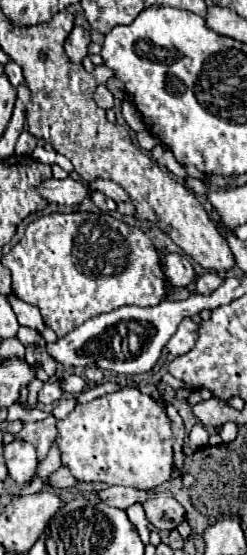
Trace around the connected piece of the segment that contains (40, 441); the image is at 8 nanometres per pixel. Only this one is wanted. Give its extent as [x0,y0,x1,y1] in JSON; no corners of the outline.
[16,416,56,460]

